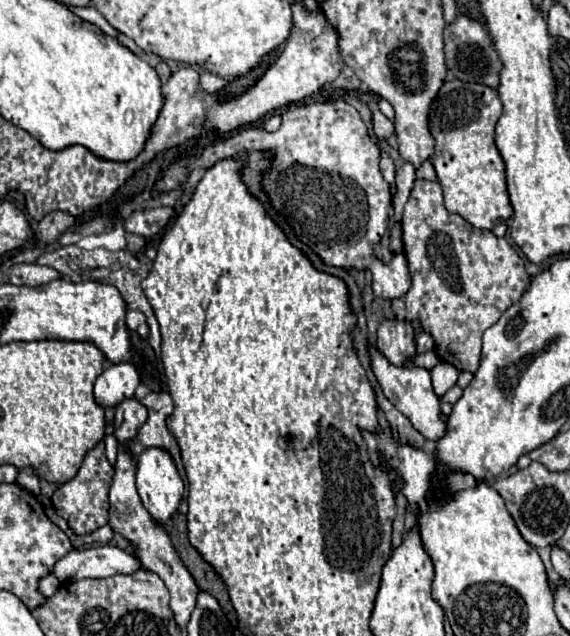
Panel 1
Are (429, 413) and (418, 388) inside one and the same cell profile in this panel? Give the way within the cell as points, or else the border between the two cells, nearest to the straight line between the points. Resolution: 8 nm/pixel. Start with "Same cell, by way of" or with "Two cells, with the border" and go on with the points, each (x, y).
Same cell, by way of (422, 403)

